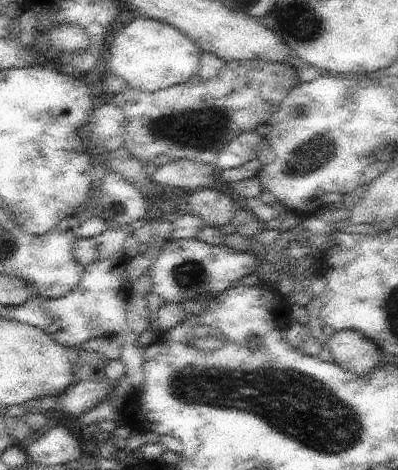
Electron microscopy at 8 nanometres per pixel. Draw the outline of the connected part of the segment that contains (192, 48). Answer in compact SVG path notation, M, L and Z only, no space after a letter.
M142 16L136 17L119 31L114 41L109 41L106 59L110 72L122 77L128 86L157 92L184 83L198 74L202 54L203 51L194 41L173 25Z

